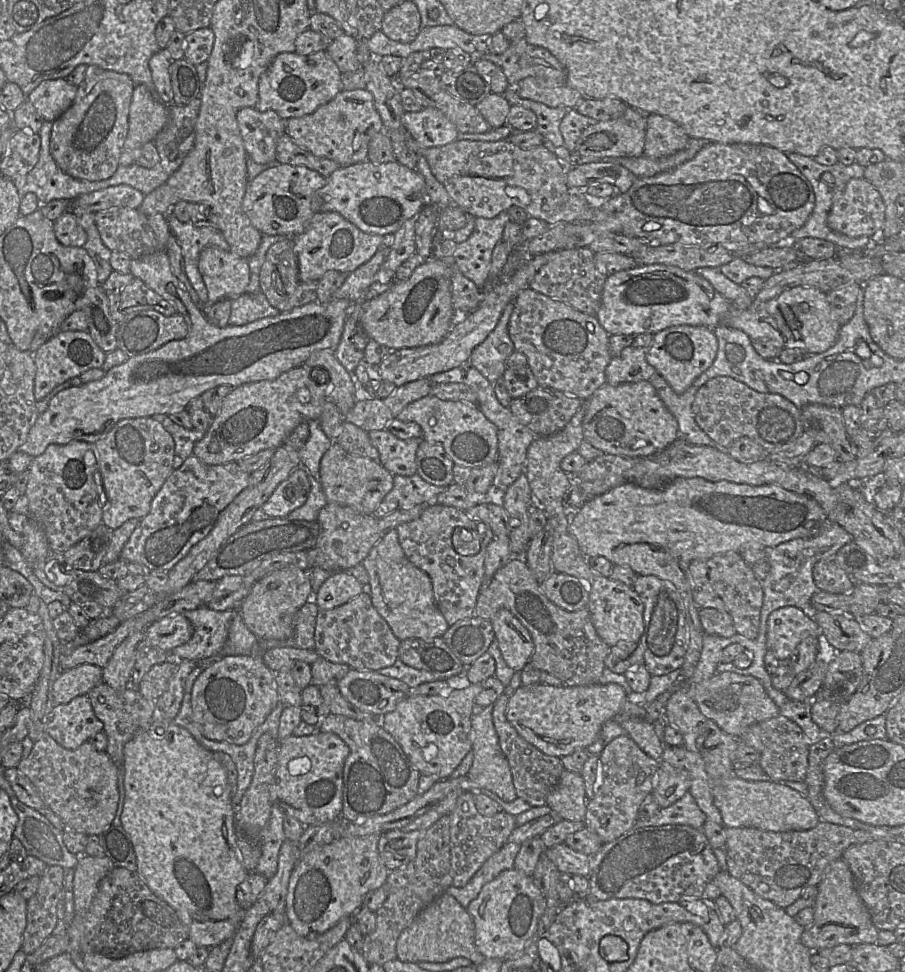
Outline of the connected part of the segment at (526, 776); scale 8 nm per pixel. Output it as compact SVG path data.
M505 693L498 697L493 703L492 718L501 750L510 766L516 794L530 804L531 807L545 806L547 796L558 784L560 776L565 770L564 766L559 757L544 754L518 734L506 717L508 700L509 698Z

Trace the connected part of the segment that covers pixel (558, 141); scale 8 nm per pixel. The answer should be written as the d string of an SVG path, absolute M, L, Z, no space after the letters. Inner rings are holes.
M515 87L507 89L502 95L504 95L510 105L520 105L536 114L537 126L535 130L544 137L543 146L551 152L554 152L554 148L564 146L560 124L570 109L566 107L549 107L540 102L524 99L519 96Z

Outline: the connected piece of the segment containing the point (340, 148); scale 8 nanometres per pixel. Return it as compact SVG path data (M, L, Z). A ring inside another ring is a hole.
M366 89L341 91L332 100L321 105L312 114L286 121L286 133L300 147L311 152L315 156L325 157L335 161L340 166L350 166L368 160L368 148L370 141L379 133L385 132L380 114L376 108L373 95Z

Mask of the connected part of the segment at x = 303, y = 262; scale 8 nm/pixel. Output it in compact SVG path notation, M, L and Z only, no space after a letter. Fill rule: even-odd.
M316 212L306 230L292 238L303 282L319 281L329 271L348 275L368 262L383 242L382 235L363 232L337 212Z

